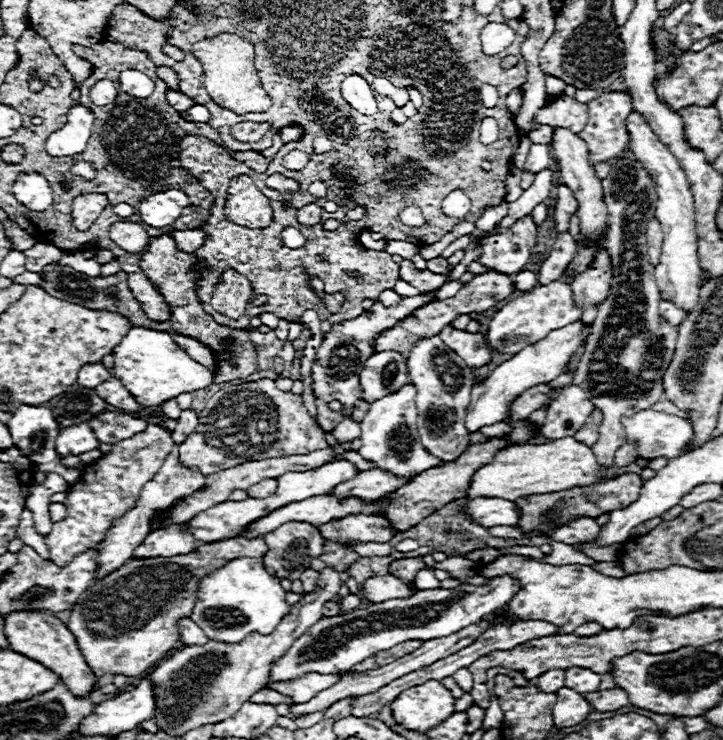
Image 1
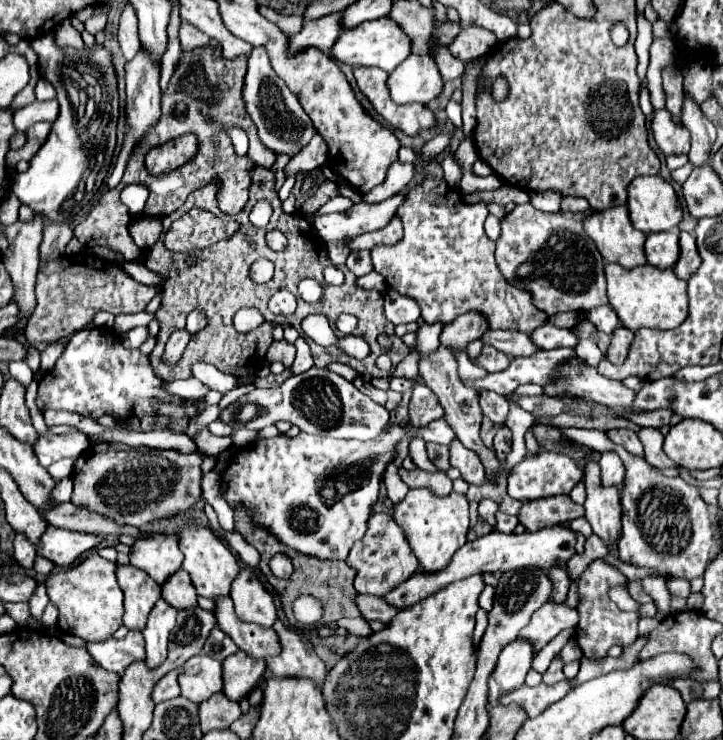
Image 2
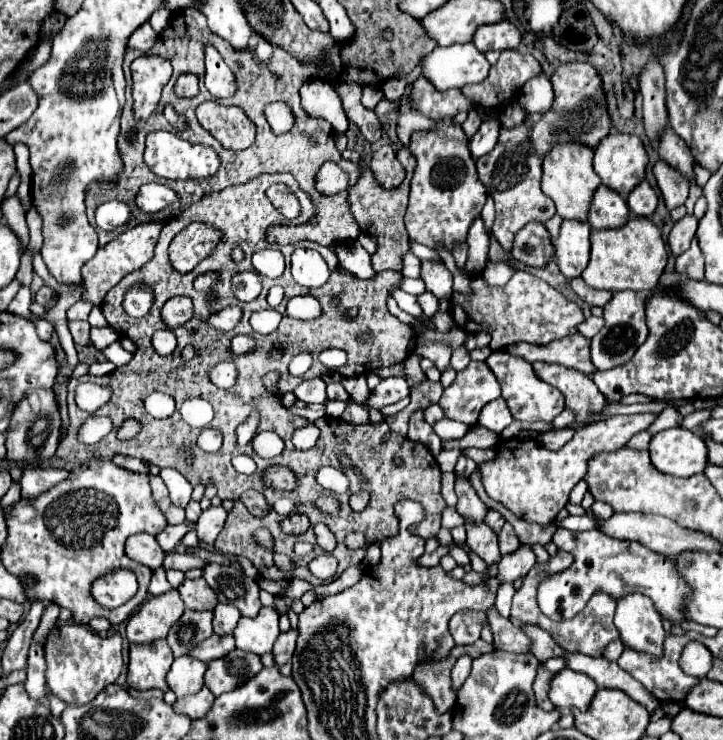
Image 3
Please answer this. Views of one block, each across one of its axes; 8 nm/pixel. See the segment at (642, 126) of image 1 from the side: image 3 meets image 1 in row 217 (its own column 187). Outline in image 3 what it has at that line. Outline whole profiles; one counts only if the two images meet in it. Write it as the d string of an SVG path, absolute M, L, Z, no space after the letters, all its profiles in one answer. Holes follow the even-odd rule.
M180 656L174 660L166 682L176 696L196 694L204 686L204 672L206 664L202 660L194 660L192 656Z

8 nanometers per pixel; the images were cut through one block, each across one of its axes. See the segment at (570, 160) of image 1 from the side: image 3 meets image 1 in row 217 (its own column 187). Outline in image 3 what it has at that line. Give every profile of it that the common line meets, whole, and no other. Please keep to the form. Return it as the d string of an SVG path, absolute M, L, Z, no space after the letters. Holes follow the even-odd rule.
M186 578L178 586L178 592L180 592L186 608L190 608L190 610L212 610L218 604L214 590L206 584L204 578L196 578L196 580Z

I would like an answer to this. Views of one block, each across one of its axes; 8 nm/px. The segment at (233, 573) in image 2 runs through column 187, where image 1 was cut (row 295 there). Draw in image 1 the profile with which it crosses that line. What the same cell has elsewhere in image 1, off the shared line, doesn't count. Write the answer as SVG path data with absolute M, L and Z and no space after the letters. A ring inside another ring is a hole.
M556 280L546 286L536 286L532 292L514 298L500 312L494 314L494 318L486 326L488 346L490 346L490 350L494 350L498 354L516 354L522 348L530 346L532 342L544 338L550 330L562 328L580 318L582 318L582 310L578 310L574 306L572 290L568 284L562 284Z

